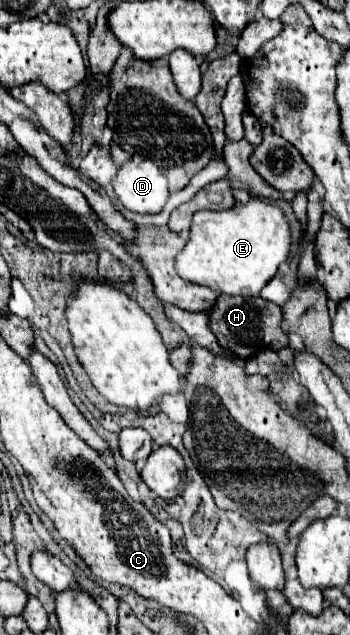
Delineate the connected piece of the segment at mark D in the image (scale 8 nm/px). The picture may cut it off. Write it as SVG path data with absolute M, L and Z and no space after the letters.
M149 159L127 161L113 177L113 191L129 211L157 213L169 199L167 179Z

